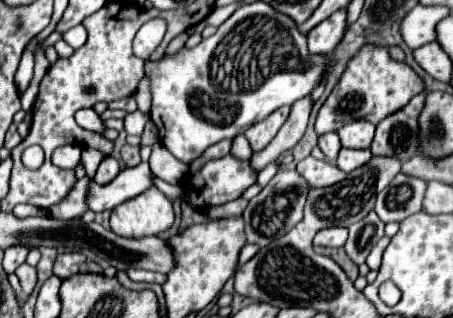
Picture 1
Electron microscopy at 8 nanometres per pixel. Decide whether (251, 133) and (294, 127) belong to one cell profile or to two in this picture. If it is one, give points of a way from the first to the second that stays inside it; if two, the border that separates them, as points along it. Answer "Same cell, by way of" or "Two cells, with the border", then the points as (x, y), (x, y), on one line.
Two cells, with the border (254, 152), (262, 151), (275, 138), (275, 135), (277, 135), (279, 129), (285, 124), (285, 121), (289, 118), (290, 106)

